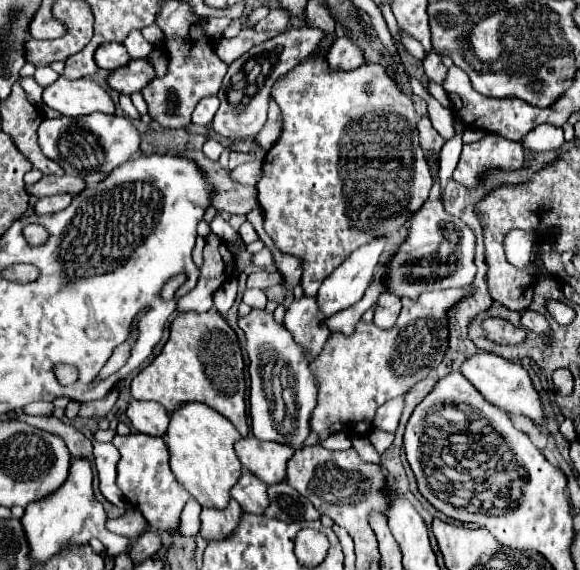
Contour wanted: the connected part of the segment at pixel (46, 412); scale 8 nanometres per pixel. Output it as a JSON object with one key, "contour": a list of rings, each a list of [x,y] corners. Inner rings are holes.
{"contour":[[[33,402],[25,406],[24,412],[28,415],[49,416],[53,415],[54,405],[49,402]]]}

